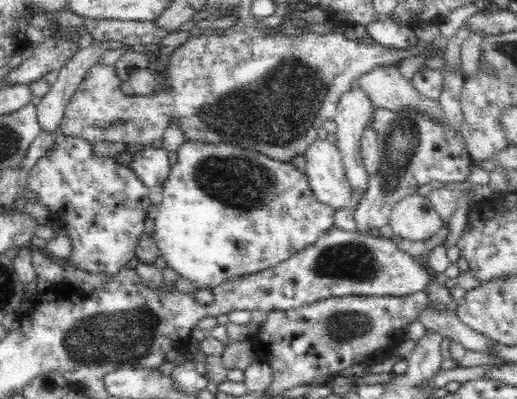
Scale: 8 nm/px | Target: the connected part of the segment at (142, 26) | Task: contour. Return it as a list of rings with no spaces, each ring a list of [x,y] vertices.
[[[84,17],[84,24],[84,31],[92,35],[92,40],[119,40],[126,49],[135,44],[159,43],[168,33],[150,20],[95,20]]]

